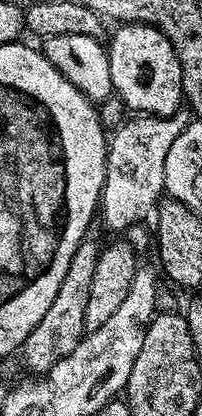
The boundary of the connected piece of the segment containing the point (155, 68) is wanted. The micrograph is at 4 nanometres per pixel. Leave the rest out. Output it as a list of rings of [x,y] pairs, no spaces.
[[[123,22],[118,25],[119,28],[111,36],[111,44],[106,45],[107,57],[109,58],[109,74],[111,75],[111,87],[114,95],[120,96],[129,107],[132,108],[132,113],[146,114],[148,116],[173,116],[180,111],[179,107],[184,107],[185,97],[183,94],[183,67],[179,65],[177,54],[173,50],[173,46],[169,42],[169,38],[165,38],[165,34],[159,29],[153,27],[151,24],[136,24],[134,22]]]

